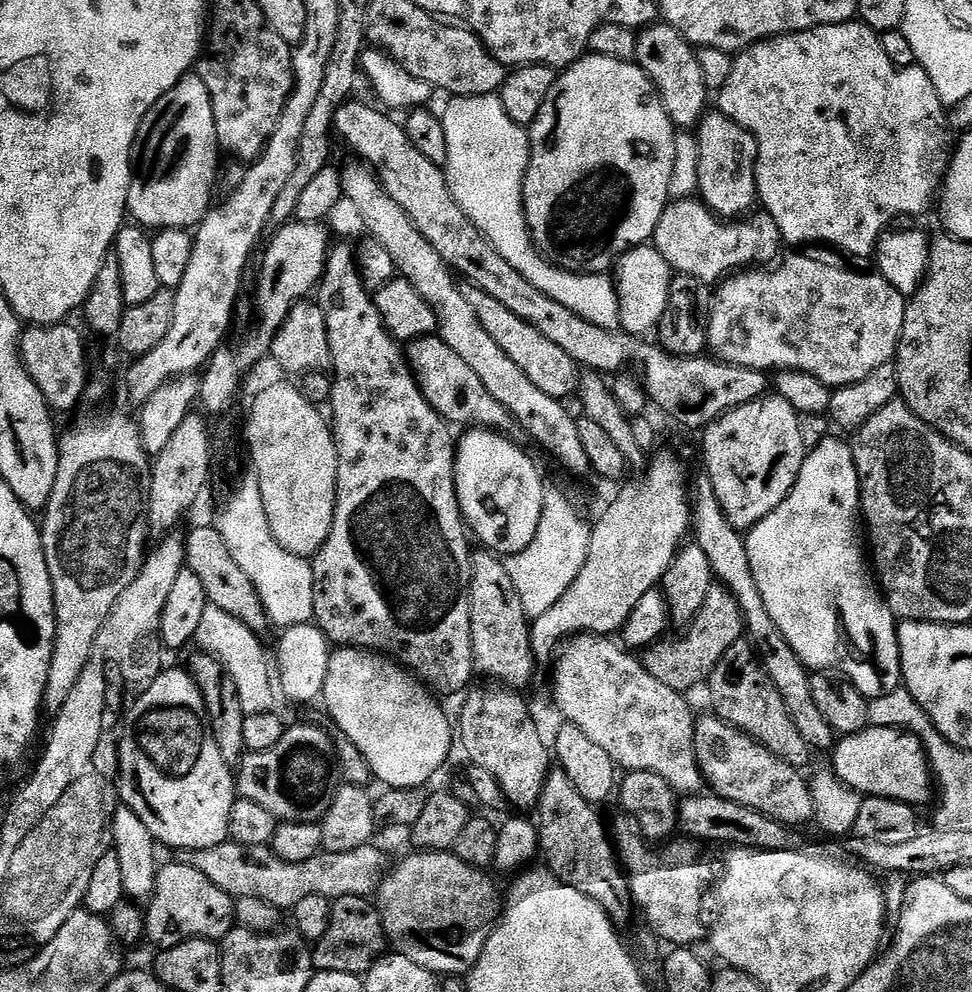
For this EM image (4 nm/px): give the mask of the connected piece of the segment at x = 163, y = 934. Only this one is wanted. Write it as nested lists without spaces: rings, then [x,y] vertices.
[[[186,862],[159,865],[156,889],[146,904],[146,936],[157,944],[157,949],[173,948],[187,940],[220,942],[235,924],[236,900],[226,890],[214,886],[202,870]]]

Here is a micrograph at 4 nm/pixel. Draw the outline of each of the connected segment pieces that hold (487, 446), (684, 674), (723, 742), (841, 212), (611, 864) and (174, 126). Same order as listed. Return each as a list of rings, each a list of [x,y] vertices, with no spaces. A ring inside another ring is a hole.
[[[474,428],[465,431],[464,437],[459,437],[456,446],[456,497],[460,503],[460,513],[464,515],[465,525],[470,529],[471,535],[481,540],[483,547],[493,554],[499,554],[501,557],[507,558],[518,554],[522,550],[526,550],[530,546],[530,542],[534,542],[534,538],[538,534],[538,522],[542,518],[542,506],[544,505],[544,493],[546,491],[546,483],[540,477],[540,472],[536,469],[536,464],[520,449],[521,445],[515,440],[509,440],[506,436],[501,436],[498,432],[490,432],[487,428]]]
[[[719,582],[713,583],[710,594],[706,594],[702,610],[687,625],[685,632],[688,633],[681,640],[664,638],[642,652],[645,670],[654,674],[658,682],[681,694],[688,694],[691,688],[696,688],[699,684],[701,687],[716,669],[718,662],[722,662],[726,650],[730,650],[730,646],[734,646],[745,635],[744,615],[732,591]]]
[[[715,714],[707,715],[696,720],[696,757],[707,787],[715,795],[738,802],[738,806],[758,810],[783,824],[811,825],[814,798],[811,783],[806,776],[804,780],[805,773],[766,750],[766,746],[740,732],[733,724],[726,723]]]
[[[863,22],[827,24],[821,28],[789,32],[787,36],[774,36],[770,40],[753,44],[733,59],[730,79],[718,94],[718,100],[718,111],[741,124],[758,142],[756,194],[763,211],[774,218],[781,241],[785,245],[829,244],[830,247],[841,248],[852,256],[871,257],[880,237],[895,225],[899,216],[910,214],[920,218],[931,204],[933,207],[944,178],[948,175],[948,165],[954,151],[954,128],[950,123],[949,109],[941,102],[938,90],[934,90],[934,82],[930,82],[926,70],[919,66],[896,68],[886,55],[878,33]]]
[[[558,766],[553,767],[548,773],[542,798],[538,805],[539,829],[539,851],[542,853],[543,863],[549,872],[555,874],[566,886],[574,886],[578,894],[586,894],[586,898],[592,898],[606,912],[613,924],[623,926],[634,916],[634,905],[632,902],[632,892],[628,888],[628,877],[625,876],[623,867],[616,855],[614,841],[610,835],[609,829],[604,828],[604,820],[599,816],[597,805],[586,802],[582,794],[578,794],[578,789],[574,787],[574,782],[566,778],[566,774]]]
[[[198,74],[182,77],[157,104],[144,116],[140,123],[138,147],[134,152],[138,167],[132,185],[128,187],[128,207],[137,225],[148,230],[192,230],[208,215],[213,207],[212,191],[216,188],[216,171],[221,171],[222,149],[214,126],[214,110],[210,102],[210,90]]]

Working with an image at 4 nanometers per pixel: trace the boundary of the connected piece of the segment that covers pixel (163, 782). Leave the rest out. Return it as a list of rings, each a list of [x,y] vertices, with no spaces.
[[[169,667],[167,670],[161,672],[157,680],[153,680],[151,684],[147,685],[141,691],[144,693],[137,698],[136,705],[133,708],[131,705],[127,709],[126,719],[123,721],[123,724],[125,723],[124,733],[120,736],[120,784],[118,783],[118,796],[122,801],[123,807],[134,810],[134,814],[138,814],[138,818],[142,818],[142,822],[146,822],[146,830],[150,830],[150,834],[163,847],[165,844],[168,848],[181,848],[184,854],[191,854],[198,850],[213,848],[225,843],[229,839],[230,816],[232,808],[238,799],[238,780],[234,775],[233,769],[222,758],[222,750],[218,750],[218,742],[214,742],[214,730],[210,726],[206,702],[194,682],[191,671],[184,669],[183,672],[180,668],[171,668]]]

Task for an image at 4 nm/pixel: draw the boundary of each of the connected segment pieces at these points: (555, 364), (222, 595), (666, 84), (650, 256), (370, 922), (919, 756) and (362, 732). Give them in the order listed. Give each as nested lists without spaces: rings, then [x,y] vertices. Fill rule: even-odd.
[[[469,287],[467,294],[470,306],[474,306],[474,314],[478,314],[478,322],[482,322],[486,330],[490,330],[490,338],[494,338],[494,342],[498,342],[498,346],[506,350],[506,355],[516,363],[518,370],[522,370],[522,374],[526,374],[526,378],[530,378],[530,382],[534,382],[534,386],[542,390],[542,394],[550,394],[550,398],[564,402],[571,392],[573,395],[577,391],[581,373],[566,350],[559,348],[555,342],[550,342],[550,338],[538,334],[538,330],[522,322],[518,314],[510,314],[510,310],[506,310],[502,302],[490,298],[490,294],[474,287]]]
[[[196,528],[186,536],[186,567],[198,574],[209,604],[218,606],[218,610],[226,610],[226,614],[234,614],[234,618],[246,622],[246,626],[250,626],[250,630],[258,634],[264,634],[270,628],[262,598],[258,598],[258,590],[254,590],[254,582],[250,582],[242,566],[234,562],[234,554],[230,554],[230,546],[226,546],[219,528]]]
[[[663,22],[648,25],[636,38],[635,63],[652,79],[660,101],[666,106],[673,124],[680,130],[695,129],[709,107],[710,93],[706,78],[702,78],[702,65],[698,63],[696,53],[697,49],[689,40],[682,38],[674,26]]]
[[[653,245],[636,247],[627,253],[614,272],[616,293],[619,296],[619,322],[621,331],[632,336],[646,338],[659,329],[666,303],[669,302],[670,286],[674,273],[672,267]]]
[[[341,896],[333,903],[330,927],[312,948],[312,967],[316,972],[367,974],[385,955],[386,933],[379,907],[362,896]],[[372,903],[372,904],[371,904]]]
[[[881,728],[845,736],[831,749],[831,771],[855,792],[885,796],[903,804],[921,806],[934,796],[934,777],[919,736],[898,728]]]
[[[337,647],[333,651],[330,658],[330,666],[326,670],[326,686],[324,687],[324,695],[322,697],[322,704],[328,707],[328,712],[331,723],[338,725],[342,730],[342,734],[346,734],[346,738],[350,738],[350,742],[354,742],[354,746],[358,746],[358,750],[362,750],[362,754],[366,758],[366,762],[370,766],[373,777],[377,781],[381,780],[389,789],[399,788],[420,788],[424,783],[443,766],[448,760],[448,751],[451,750],[452,744],[454,748],[454,724],[448,721],[446,713],[440,709],[441,701],[413,673],[405,670],[401,665],[397,664],[395,660],[379,655],[375,652],[367,651],[363,648],[341,648]]]

